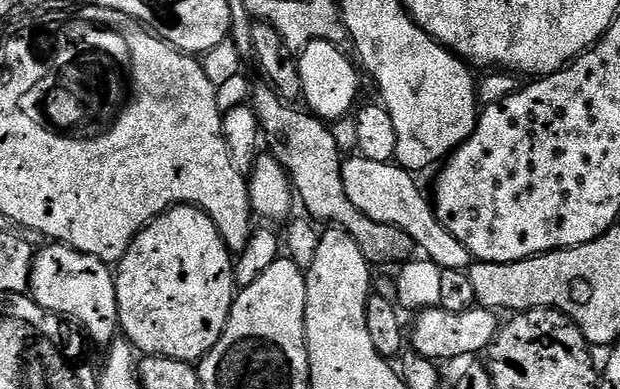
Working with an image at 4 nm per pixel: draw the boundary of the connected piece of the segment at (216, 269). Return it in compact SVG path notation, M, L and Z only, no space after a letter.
M173 206L161 216L157 216L131 242L127 254L117 263L115 275L115 291L117 292L117 308L119 309L119 329L122 337L130 342L140 355L157 358L172 358L182 362L198 363L221 340L221 332L225 332L225 324L231 315L231 306L235 302L237 287L235 285L235 264L232 251L227 249L225 240L219 234L214 220L197 206Z

